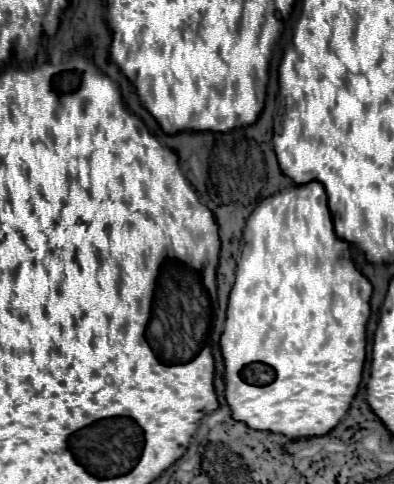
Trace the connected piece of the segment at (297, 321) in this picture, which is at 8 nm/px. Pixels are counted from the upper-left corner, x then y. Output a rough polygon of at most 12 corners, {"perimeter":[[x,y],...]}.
{"perimeter":[[322,183],[246,221],[220,347],[236,421],[338,425],[372,285]]}

